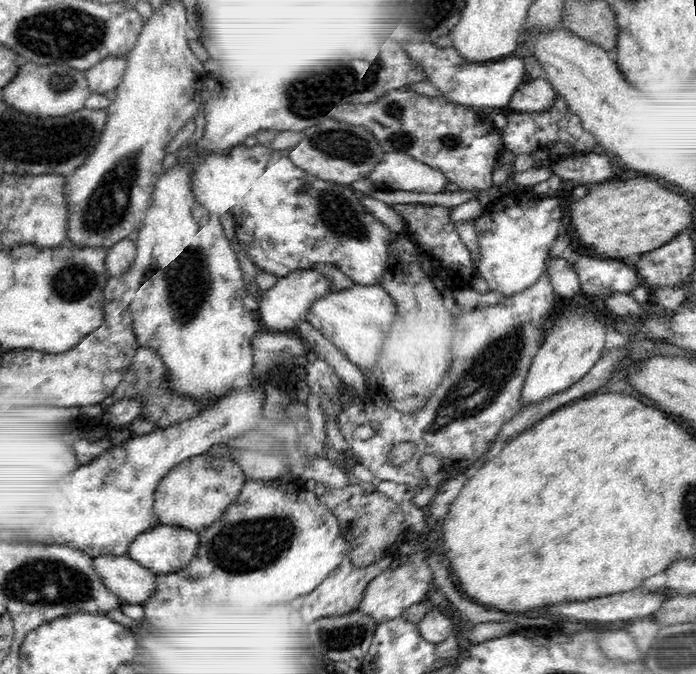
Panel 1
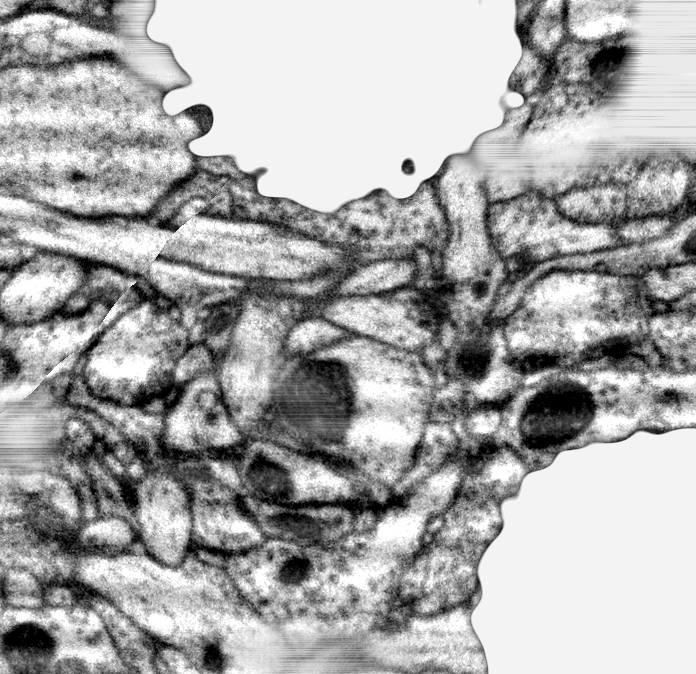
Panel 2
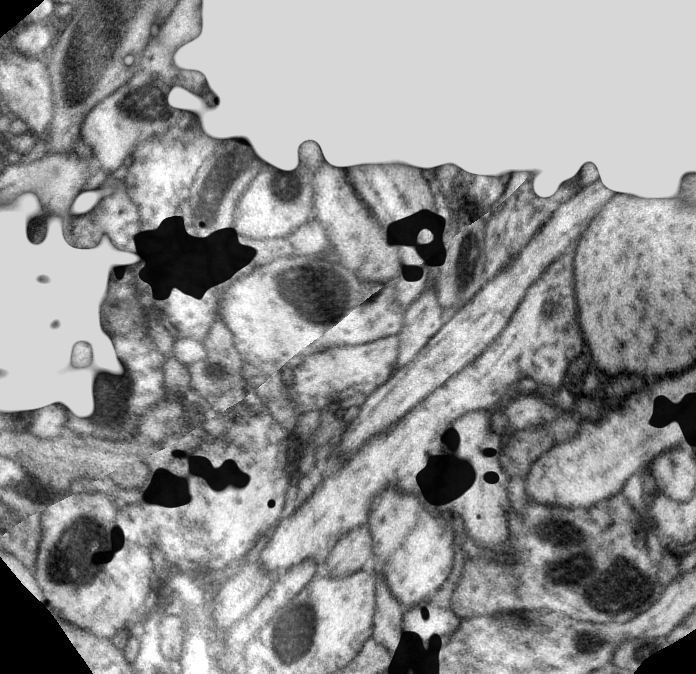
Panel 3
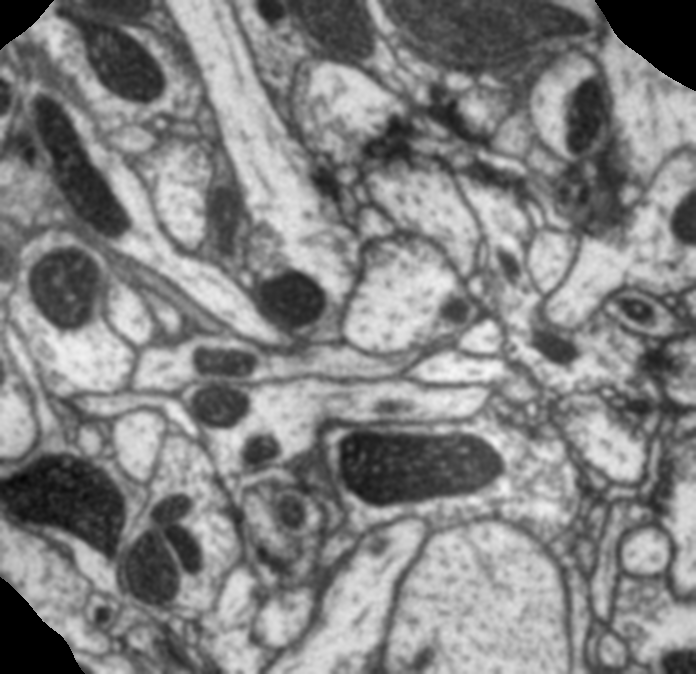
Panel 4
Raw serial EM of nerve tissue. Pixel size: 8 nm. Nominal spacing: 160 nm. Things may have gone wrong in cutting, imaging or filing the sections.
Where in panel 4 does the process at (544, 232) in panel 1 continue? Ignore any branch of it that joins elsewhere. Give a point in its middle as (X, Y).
(598, 433)

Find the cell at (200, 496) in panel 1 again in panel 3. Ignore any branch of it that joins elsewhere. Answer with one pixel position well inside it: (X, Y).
(347, 554)

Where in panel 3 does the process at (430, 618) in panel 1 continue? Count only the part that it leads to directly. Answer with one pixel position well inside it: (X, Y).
(678, 474)

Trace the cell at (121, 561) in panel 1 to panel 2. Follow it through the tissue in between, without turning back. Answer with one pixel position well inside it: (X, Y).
(522, 72)

